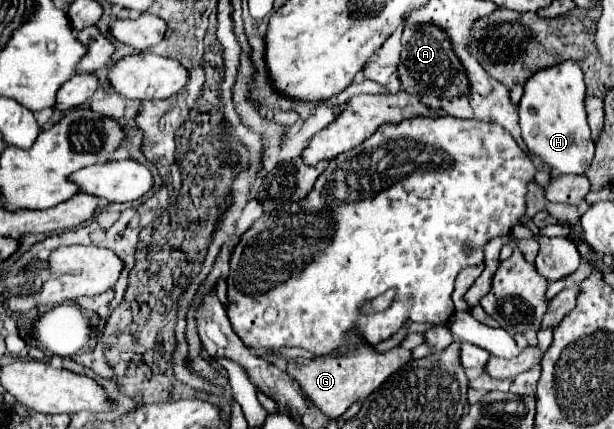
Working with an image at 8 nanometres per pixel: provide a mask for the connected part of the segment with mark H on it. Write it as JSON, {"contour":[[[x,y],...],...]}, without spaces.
{"contour":[[[571,59],[539,69],[525,83],[525,93],[519,101],[519,125],[523,139],[529,151],[557,173],[585,173],[593,161],[595,143],[591,141],[583,99],[583,71],[579,63]]]}

